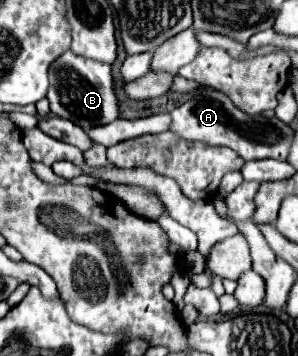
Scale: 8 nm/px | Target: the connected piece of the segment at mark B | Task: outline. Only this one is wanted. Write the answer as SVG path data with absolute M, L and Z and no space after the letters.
M68 50L50 64L48 78L50 78L50 88L48 88L46 98L50 102L50 112L54 116L74 120L74 124L86 130L108 124L118 118L118 100L116 100L114 86L112 86L110 64L84 58Z

